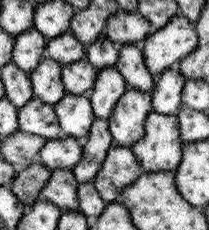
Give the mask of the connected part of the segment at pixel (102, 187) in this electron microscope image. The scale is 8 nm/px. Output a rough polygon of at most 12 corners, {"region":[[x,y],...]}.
{"region":[[112,146],[92,185],[105,203],[142,169],[130,147]]}

